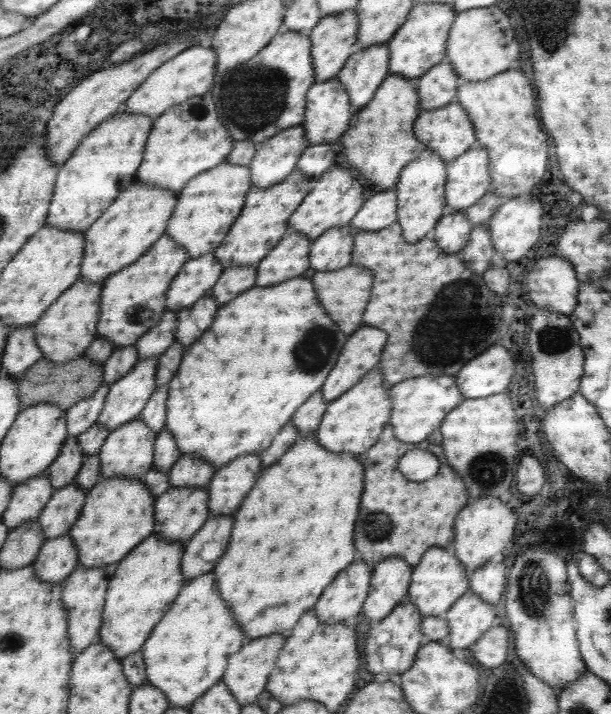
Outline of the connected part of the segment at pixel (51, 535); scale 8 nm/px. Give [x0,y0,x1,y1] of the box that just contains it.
[37,482,86,541]

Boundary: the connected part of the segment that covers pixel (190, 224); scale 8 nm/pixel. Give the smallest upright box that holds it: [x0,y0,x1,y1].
[164,161,251,258]

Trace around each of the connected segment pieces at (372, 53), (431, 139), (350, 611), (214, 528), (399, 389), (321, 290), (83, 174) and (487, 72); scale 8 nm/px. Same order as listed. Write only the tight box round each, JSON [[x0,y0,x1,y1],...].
[[337,46,389,111],[414,104,478,163],[314,562,372,624],[181,514,232,580],[389,376,464,444],[311,264,374,336],[47,113,153,233],[446,8,519,82]]

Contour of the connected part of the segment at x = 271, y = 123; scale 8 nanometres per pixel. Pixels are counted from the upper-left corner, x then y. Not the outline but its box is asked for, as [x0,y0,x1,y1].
[208,29,315,145]

